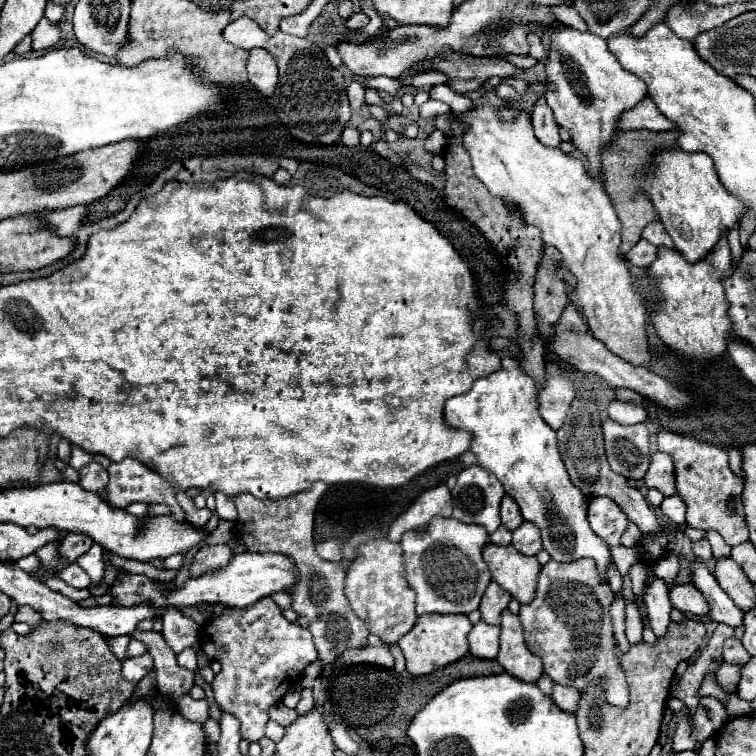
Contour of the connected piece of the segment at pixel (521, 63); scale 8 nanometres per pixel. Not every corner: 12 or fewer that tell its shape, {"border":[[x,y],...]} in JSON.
{"border":[[502,55],[518,69],[536,65],[530,55]]}

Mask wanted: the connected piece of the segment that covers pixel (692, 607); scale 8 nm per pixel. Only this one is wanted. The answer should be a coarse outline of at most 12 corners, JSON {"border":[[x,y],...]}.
{"border":[[692,583],[674,585],[670,603],[692,615],[708,615],[702,593]]}

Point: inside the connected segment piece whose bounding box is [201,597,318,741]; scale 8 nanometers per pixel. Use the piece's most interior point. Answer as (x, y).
(260, 651)

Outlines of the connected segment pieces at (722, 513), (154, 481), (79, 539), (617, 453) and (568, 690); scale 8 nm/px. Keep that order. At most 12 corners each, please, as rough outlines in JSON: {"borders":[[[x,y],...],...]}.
{"borders":[[[660,431],[686,523],[748,541],[742,479],[720,445]],[[136,459],[108,467],[100,493],[114,507],[166,503],[184,521],[174,489]],[[66,533],[60,555],[76,561],[94,541],[88,535]],[[602,421],[612,471],[640,479],[650,443],[644,423]],[[554,683],[552,699],[560,709],[574,713],[580,691]]]}

